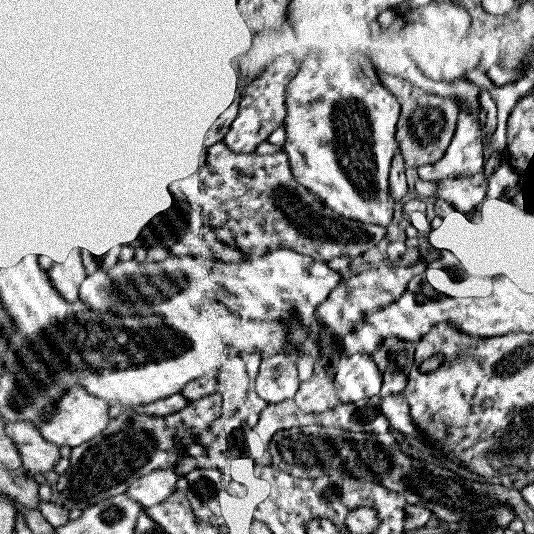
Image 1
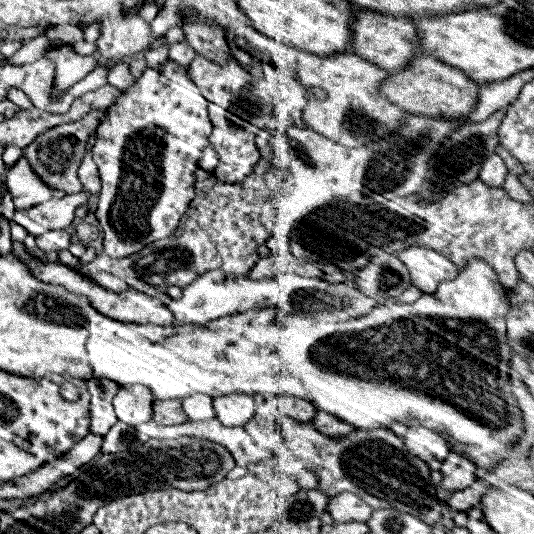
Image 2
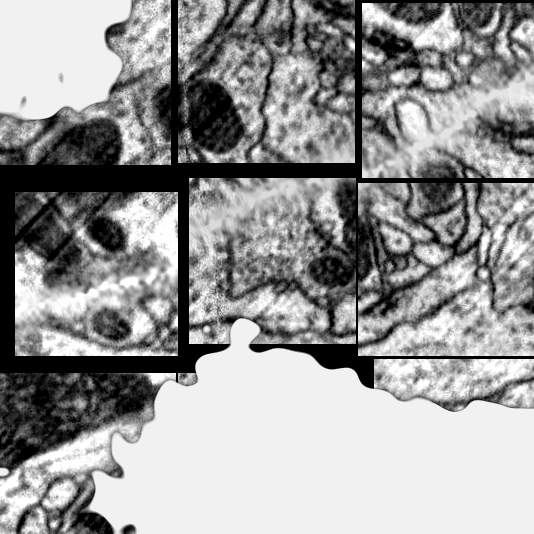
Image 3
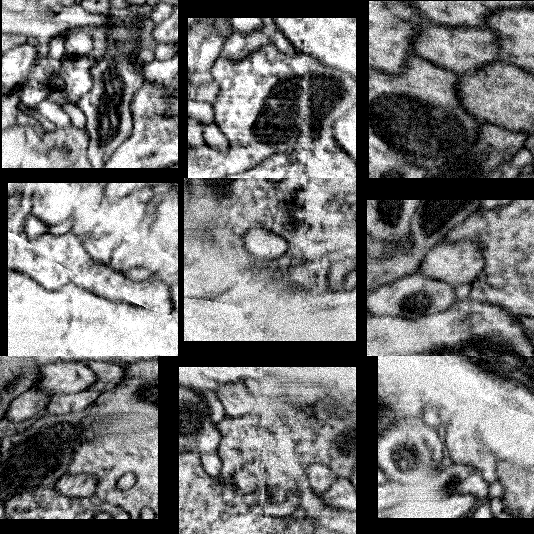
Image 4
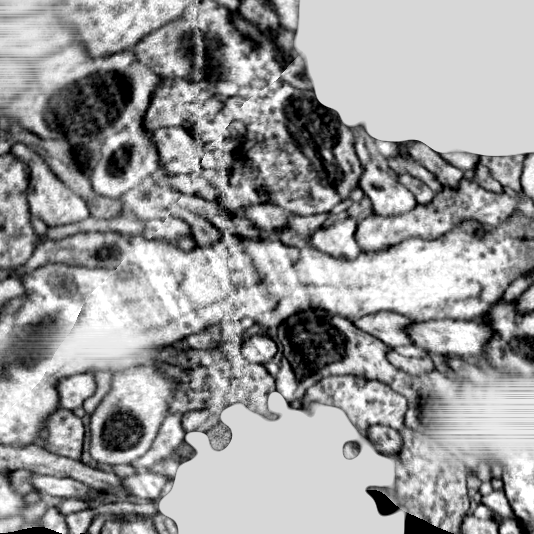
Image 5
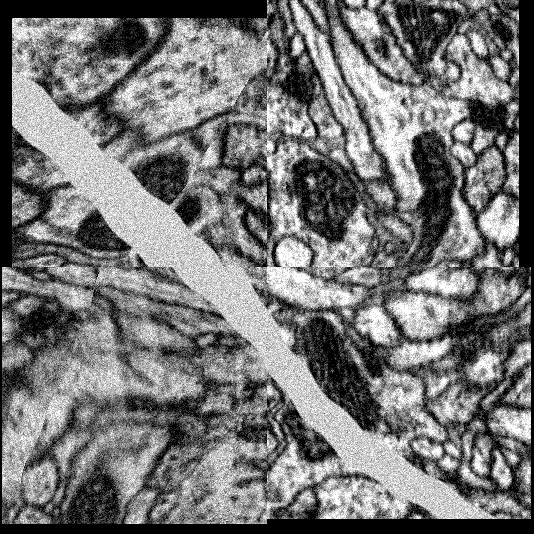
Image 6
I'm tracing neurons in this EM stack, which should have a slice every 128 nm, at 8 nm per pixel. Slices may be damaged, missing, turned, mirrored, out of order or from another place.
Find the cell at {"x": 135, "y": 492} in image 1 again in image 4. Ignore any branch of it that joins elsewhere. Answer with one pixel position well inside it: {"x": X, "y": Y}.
{"x": 320, "y": 479}

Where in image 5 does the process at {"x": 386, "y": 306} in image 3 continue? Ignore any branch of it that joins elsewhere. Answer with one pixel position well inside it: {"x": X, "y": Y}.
{"x": 471, "y": 203}

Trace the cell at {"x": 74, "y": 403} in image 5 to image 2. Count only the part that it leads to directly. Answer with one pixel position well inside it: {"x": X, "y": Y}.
{"x": 427, "y": 445}

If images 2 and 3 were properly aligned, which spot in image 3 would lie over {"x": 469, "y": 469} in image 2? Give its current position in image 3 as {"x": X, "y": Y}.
{"x": 17, "y": 516}

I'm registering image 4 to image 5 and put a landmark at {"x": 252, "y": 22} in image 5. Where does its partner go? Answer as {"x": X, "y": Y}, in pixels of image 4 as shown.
{"x": 254, "y": 71}

